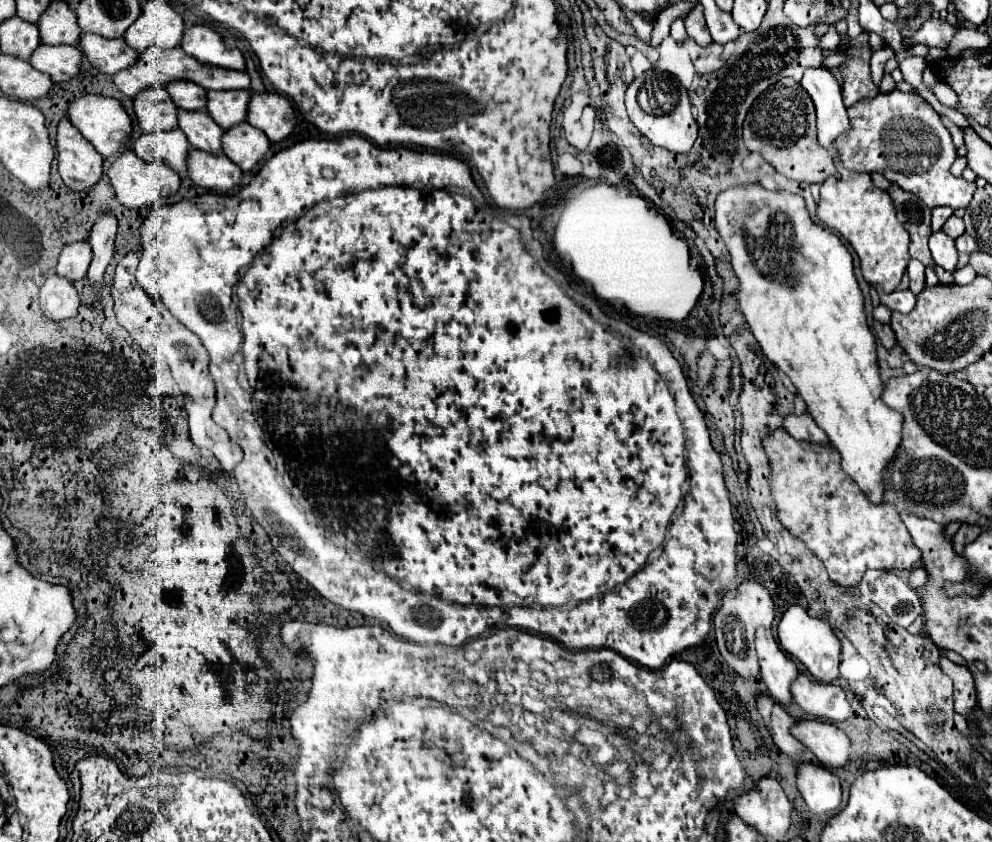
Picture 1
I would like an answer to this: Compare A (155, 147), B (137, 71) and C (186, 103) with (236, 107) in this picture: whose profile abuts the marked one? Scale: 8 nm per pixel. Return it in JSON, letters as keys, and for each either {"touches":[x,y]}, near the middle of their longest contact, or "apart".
{"A":"apart","B":{"touches":[228,89]},"C":{"touches":[206,100]}}

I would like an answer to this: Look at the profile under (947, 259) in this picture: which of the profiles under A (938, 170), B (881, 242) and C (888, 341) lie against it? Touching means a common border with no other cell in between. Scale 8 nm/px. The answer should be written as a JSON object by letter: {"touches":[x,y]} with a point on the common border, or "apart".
{"A":"apart","B":"apart","C":"apart"}

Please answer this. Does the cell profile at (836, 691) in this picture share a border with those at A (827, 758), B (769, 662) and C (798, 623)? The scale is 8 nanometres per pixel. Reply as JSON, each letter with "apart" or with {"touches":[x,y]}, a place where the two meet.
{"A":{"touches":[819,720]},"B":{"touches":[790,688]},"C":{"touches":[821,682]}}

